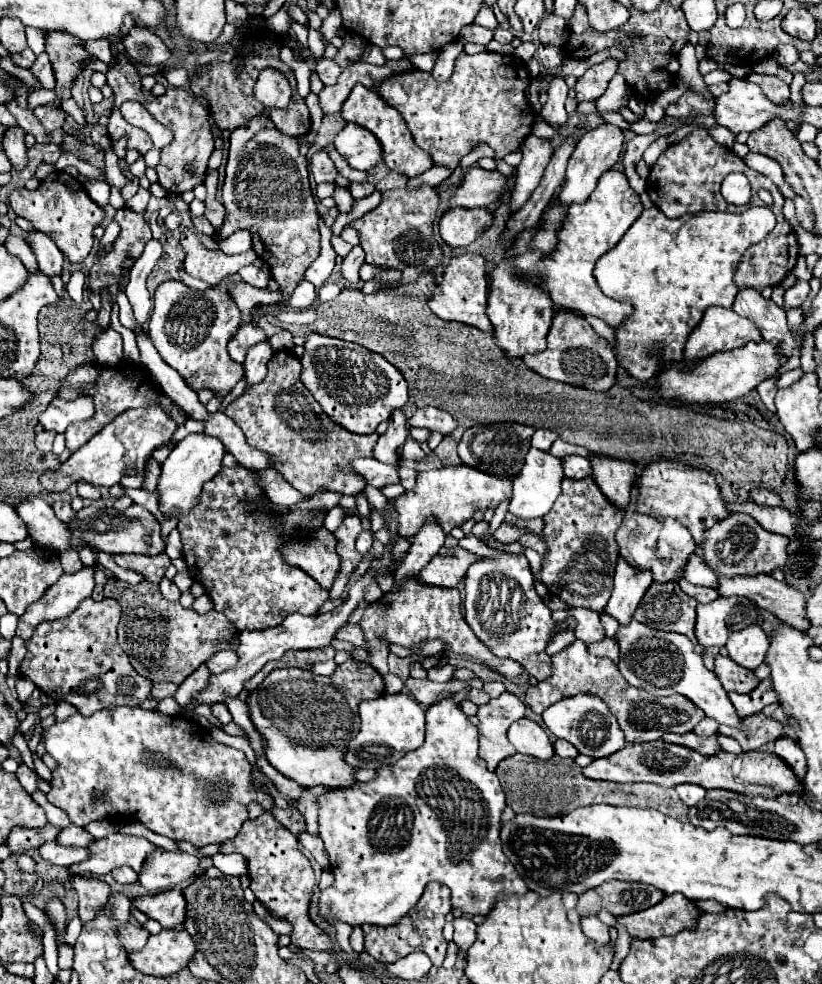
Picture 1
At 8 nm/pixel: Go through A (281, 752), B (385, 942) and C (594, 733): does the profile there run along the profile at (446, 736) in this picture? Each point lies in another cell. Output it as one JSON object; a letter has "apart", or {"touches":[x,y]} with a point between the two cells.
{"A":{"touches":[342,788]},"B":{"touches":[416,904]},"C":"apart"}

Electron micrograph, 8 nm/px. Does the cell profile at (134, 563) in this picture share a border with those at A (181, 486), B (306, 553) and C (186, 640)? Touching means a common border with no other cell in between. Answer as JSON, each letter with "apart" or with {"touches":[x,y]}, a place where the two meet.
{"A":"apart","B":"apart","C":{"touches":[151,582]}}

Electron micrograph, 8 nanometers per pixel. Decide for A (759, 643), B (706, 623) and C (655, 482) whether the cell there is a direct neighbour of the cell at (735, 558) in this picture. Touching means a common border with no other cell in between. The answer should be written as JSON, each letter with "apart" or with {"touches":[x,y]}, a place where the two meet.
{"A":"apart","B":"apart","C":{"touches":[713,526]}}

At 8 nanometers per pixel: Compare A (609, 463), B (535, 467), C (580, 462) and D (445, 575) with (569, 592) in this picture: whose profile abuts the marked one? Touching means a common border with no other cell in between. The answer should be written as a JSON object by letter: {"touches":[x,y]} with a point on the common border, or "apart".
{"A":{"touches":[605,494]},"B":{"touches":[556,497]},"C":{"touches":[578,478]},"D":"apart"}

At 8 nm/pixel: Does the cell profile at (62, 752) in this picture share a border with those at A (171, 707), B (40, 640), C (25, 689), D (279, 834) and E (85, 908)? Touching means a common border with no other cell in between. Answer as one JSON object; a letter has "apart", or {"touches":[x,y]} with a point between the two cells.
{"A":{"touches":[166,714]},"B":{"touches":[106,708]},"C":"apart","D":{"touches":[238,831]},"E":"apart"}

